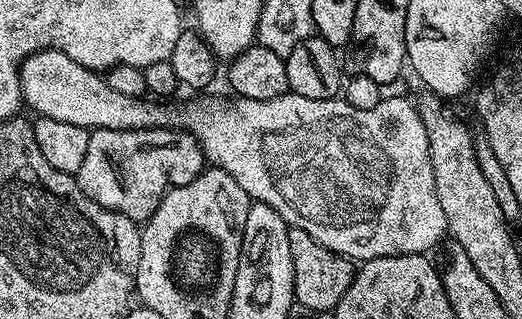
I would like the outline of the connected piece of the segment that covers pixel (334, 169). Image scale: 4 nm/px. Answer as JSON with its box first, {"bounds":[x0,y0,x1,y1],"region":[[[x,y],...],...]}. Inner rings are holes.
{"bounds":[21,50,447,263],"region":[[[40,50],[23,60],[21,65],[21,96],[24,105],[30,106],[34,110],[34,115],[51,120],[64,120],[66,124],[79,124],[84,130],[90,132],[95,130],[155,130],[158,128],[187,130],[195,136],[195,140],[201,145],[206,163],[218,170],[226,170],[235,180],[235,184],[239,184],[239,188],[243,188],[243,192],[247,192],[249,199],[275,208],[275,212],[279,212],[279,216],[283,216],[283,220],[288,222],[290,226],[303,228],[303,232],[310,234],[316,242],[323,244],[328,250],[333,250],[336,254],[344,254],[346,258],[356,260],[358,263],[369,262],[373,258],[382,258],[383,256],[395,256],[396,254],[425,254],[441,237],[446,237],[447,234],[443,208],[439,204],[439,196],[435,186],[435,168],[431,168],[431,148],[427,140],[427,128],[423,128],[421,113],[417,111],[416,105],[412,101],[408,102],[405,98],[385,96],[382,97],[379,104],[375,104],[375,108],[367,108],[366,110],[351,108],[351,104],[347,104],[344,97],[341,96],[327,100],[307,100],[307,96],[299,96],[292,92],[265,100],[233,96],[230,102],[225,98],[197,96],[194,97],[197,98],[194,102],[189,102],[186,106],[169,106],[173,104],[162,104],[160,101],[145,98],[132,98],[131,96],[123,96],[123,92],[115,92],[115,88],[111,88],[111,84],[107,84],[98,71],[88,70],[83,64],[71,60],[71,56],[58,50]]]}

